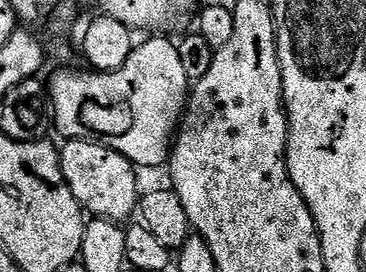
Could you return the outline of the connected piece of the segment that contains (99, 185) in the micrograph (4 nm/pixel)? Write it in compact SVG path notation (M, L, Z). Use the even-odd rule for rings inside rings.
M69 139L59 148L62 173L66 177L66 185L70 185L70 193L89 216L97 219L113 221L131 220L136 213L136 205L140 201L142 187L136 184L137 168L122 153L110 149L106 145L87 143L77 139Z

